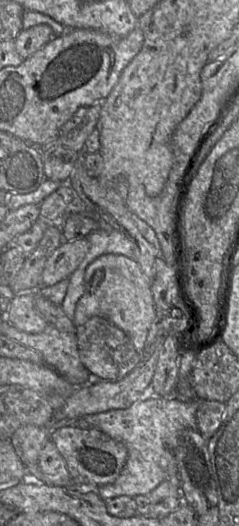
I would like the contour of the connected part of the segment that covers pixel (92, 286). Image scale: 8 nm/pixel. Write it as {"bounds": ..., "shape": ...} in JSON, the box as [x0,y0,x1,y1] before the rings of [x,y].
{"bounds":[73,254,156,360],"shape":[[[119,254],[102,255],[98,258],[96,258],[93,262],[91,262],[88,265],[88,267],[86,268],[85,276],[84,276],[84,285],[85,285],[85,291],[84,291],[84,294],[82,295],[82,297],[77,302],[76,309],[75,309],[75,315],[73,318],[73,323],[75,324],[75,326],[77,327],[77,326],[84,324],[89,318],[91,318],[93,316],[102,316],[102,317],[107,318],[113,324],[115,324],[120,329],[122,329],[130,337],[136,351],[140,355],[140,360],[141,360],[141,354],[144,352],[145,341],[147,339],[149,328],[155,318],[156,312],[155,312],[153,294],[152,294],[152,290],[151,290],[151,280],[144,274],[140,265],[138,264],[138,262],[136,260],[133,260],[131,258],[128,258],[126,256],[119,255]]]}

